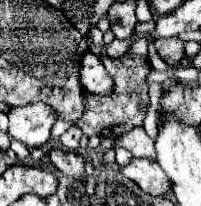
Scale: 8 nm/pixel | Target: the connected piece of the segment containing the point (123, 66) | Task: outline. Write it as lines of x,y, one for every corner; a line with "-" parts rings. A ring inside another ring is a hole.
142,37
132,43
132,47
126,55
122,55
118,59
102,57
102,63
114,81
114,91
110,95
98,95
98,97
90,95
86,99
86,109
84,109
82,117
76,121
76,125
82,129
82,133
86,137
98,135
98,137
118,139
120,135
128,133
130,129
140,127
144,123
148,107
150,107
146,79
148,79
152,67
148,63
148,41

